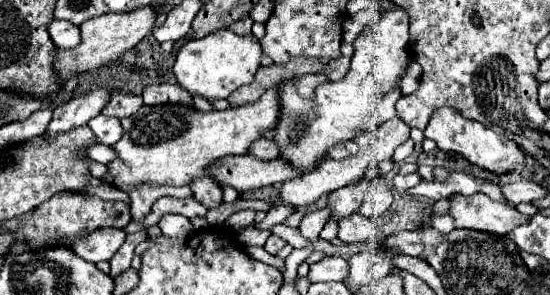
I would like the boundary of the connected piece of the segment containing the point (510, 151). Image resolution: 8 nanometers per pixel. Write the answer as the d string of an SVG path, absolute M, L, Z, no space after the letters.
M443 106L443 108L435 110L433 118L429 120L429 124L425 128L425 136L429 140L433 140L439 150L461 154L469 162L473 162L473 164L477 164L477 166L481 166L485 170L491 170L495 174L513 172L525 160L523 152L517 148L517 144L513 144L513 140L507 140L507 142L501 140L493 130L485 128L481 122L467 120L461 112L457 112L455 108L449 108L449 106Z

